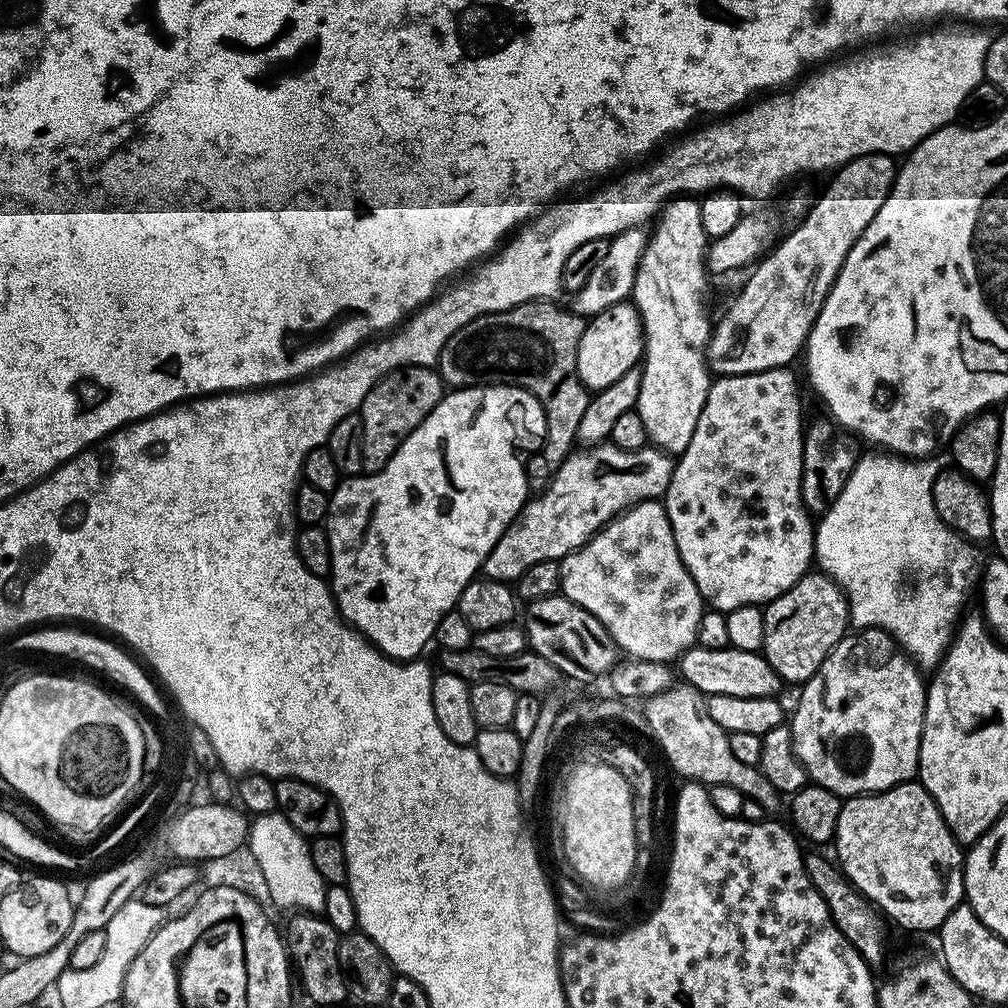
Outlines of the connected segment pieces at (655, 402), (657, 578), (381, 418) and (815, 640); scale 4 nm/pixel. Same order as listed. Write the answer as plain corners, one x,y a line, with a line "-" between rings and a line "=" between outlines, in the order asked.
688,194
669,200
660,209
655,224
630,297
644,327
640,389
634,411
642,418
642,426
646,426
648,439
655,447
679,454
694,438
698,414
706,406
706,394
713,382
706,353
714,324
708,321
708,304
704,301
710,281
706,267
710,241
706,230
702,230
700,200
=
644,500
621,516
614,516
581,548
565,556
560,561
560,592
582,610
594,614
625,657
663,664
679,661
680,655
696,644
698,626
706,611
698,586
694,586
694,578
690,578
678,554
674,530
660,500
=
406,366
386,374
373,386
358,413
362,422
362,466
364,472
380,472
406,442
411,432
438,406
446,394
444,379
435,367
=
809,570
786,594
763,605
764,647
762,655
785,685
802,686
822,666
832,647
845,639
848,619
848,599
841,588
819,570

